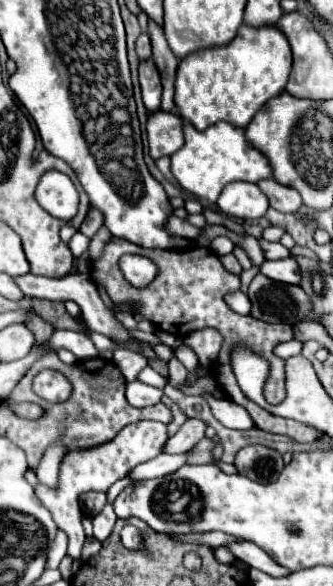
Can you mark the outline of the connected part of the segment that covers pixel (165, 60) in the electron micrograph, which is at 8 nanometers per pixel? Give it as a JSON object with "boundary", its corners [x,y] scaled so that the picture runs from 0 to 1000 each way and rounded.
{"boundary":[[[447,31],[447,65],[453,65],[453,82],[459,82],[459,106],[483,126],[483,140],[489,140],[489,174],[483,174],[483,188],[526,188],[520,177],[520,140],[526,140],[526,123],[532,123],[532,109],[538,102],[520,96],[520,89],[502,78],[489,48]]]}

